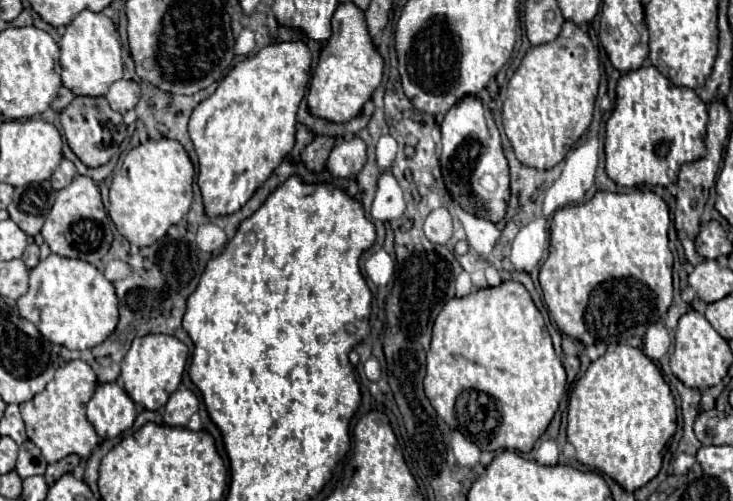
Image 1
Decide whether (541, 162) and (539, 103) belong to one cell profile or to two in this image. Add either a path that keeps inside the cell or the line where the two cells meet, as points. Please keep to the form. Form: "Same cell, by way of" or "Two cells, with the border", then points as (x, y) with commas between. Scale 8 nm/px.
Same cell, by way of (537, 135), (547, 127)

